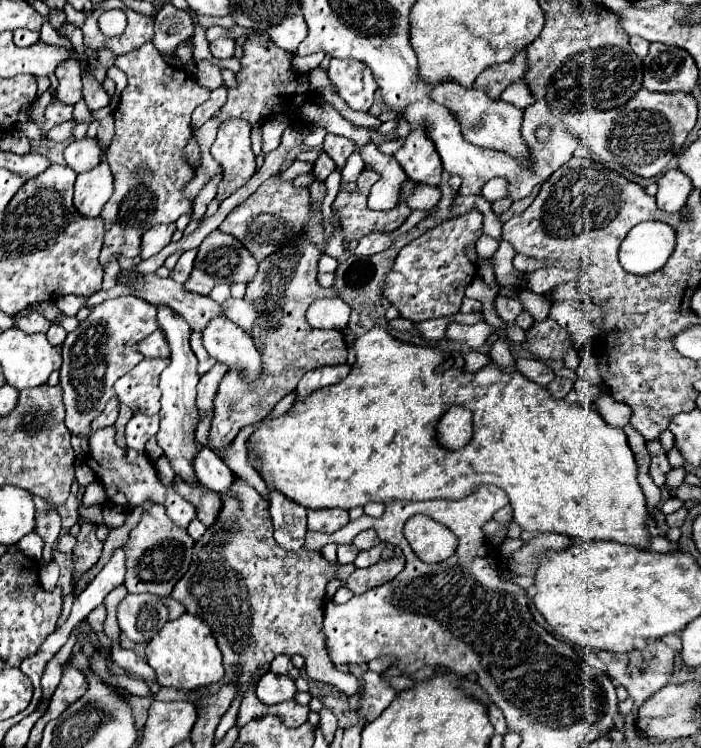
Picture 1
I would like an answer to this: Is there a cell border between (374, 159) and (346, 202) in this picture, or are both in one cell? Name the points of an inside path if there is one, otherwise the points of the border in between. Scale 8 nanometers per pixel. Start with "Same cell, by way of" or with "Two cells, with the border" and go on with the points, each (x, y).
Two cells, with the border (365, 167), (376, 171), (380, 175), (380, 179), (372, 186), (368, 196), (369, 209), (379, 211), (388, 211), (390, 209)

